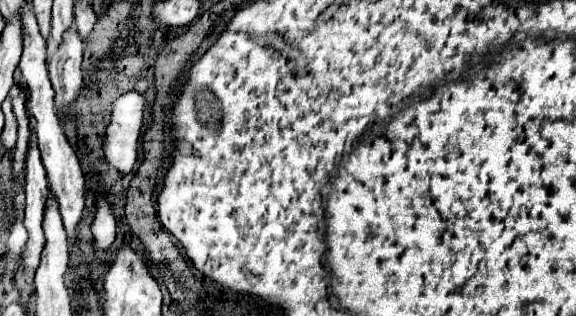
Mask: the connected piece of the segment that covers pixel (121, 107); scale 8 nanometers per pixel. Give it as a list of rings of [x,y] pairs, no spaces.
[[[136,91],[120,95],[112,105],[112,121],[106,129],[104,153],[112,167],[130,173],[138,161],[138,145],[144,129],[144,97]]]

